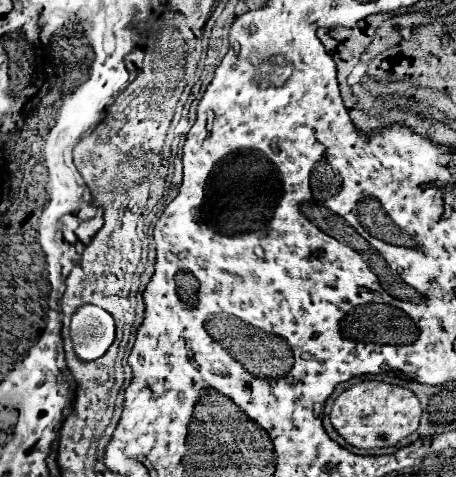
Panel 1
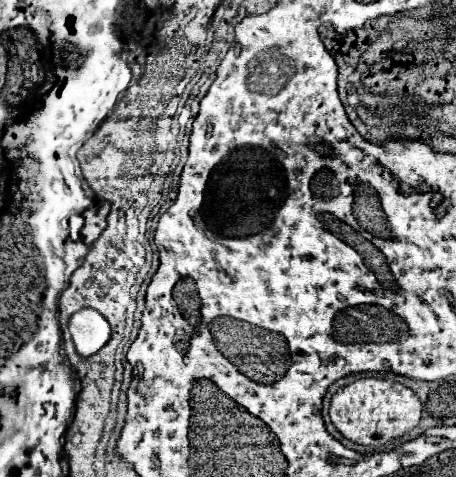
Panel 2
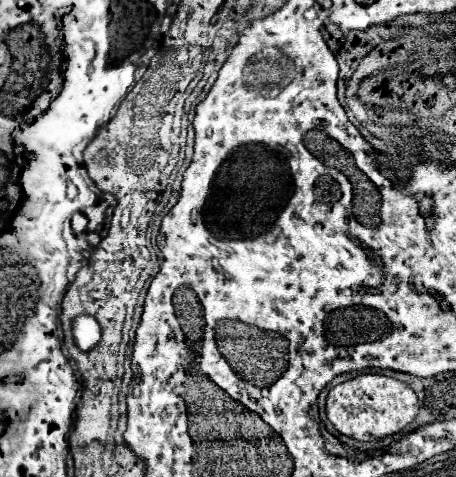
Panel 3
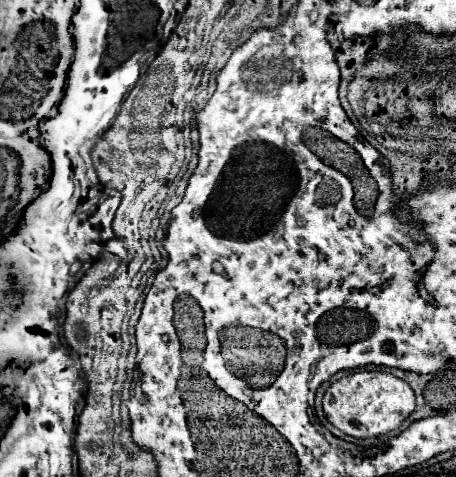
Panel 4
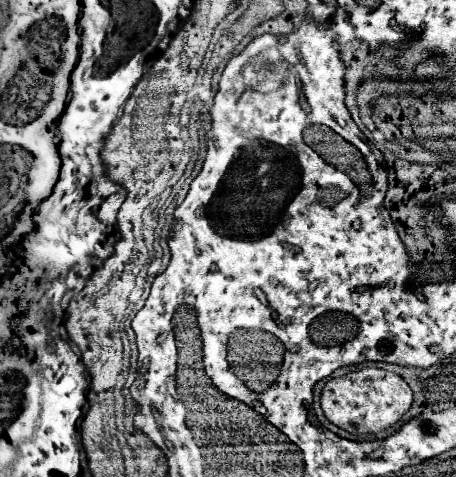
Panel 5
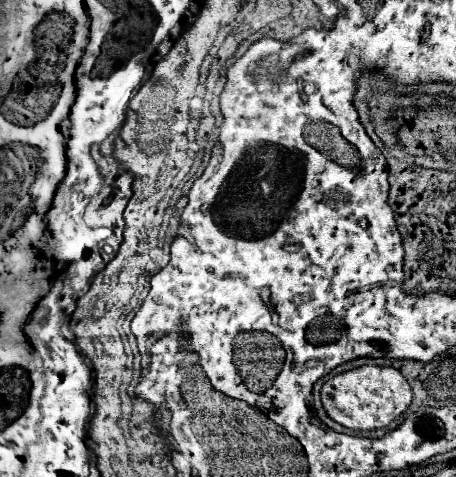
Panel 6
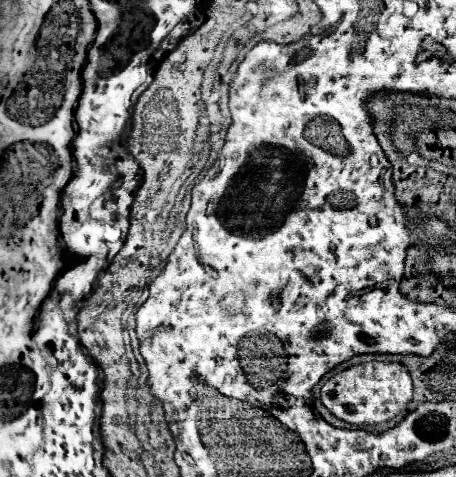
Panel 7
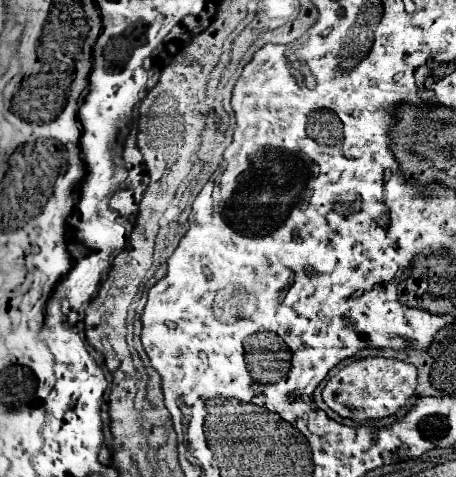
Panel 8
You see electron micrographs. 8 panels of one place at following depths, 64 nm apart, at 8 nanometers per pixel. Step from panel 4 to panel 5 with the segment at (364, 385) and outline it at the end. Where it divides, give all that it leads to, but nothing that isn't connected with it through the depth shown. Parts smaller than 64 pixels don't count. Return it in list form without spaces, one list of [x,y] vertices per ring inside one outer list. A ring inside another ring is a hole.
[[[364,368],[342,378],[332,378],[322,390],[322,410],[338,428],[364,436],[392,428],[412,406],[412,390],[398,376],[380,368]]]

